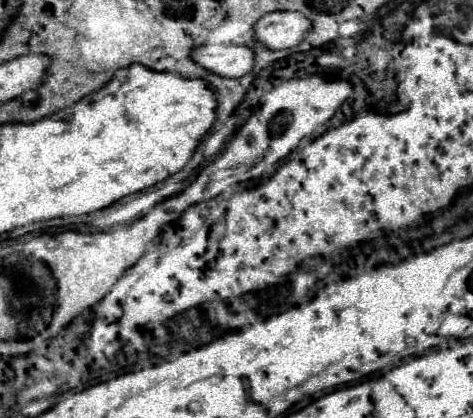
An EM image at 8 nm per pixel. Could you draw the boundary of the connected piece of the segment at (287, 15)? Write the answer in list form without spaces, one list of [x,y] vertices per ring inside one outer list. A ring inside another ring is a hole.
[[[269,12],[255,22],[255,40],[271,50],[295,48],[311,22],[301,12]]]

